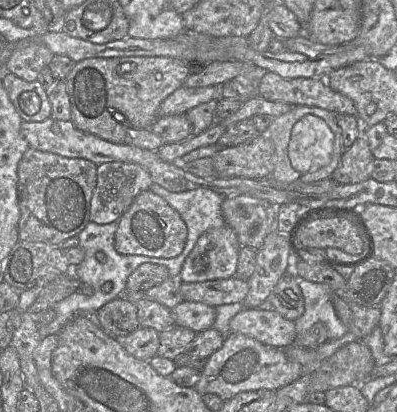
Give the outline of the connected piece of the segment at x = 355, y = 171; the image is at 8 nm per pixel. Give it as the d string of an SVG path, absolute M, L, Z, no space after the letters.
M361 135L342 153L340 163L331 178L337 184L356 184L370 178L374 157L366 138Z

